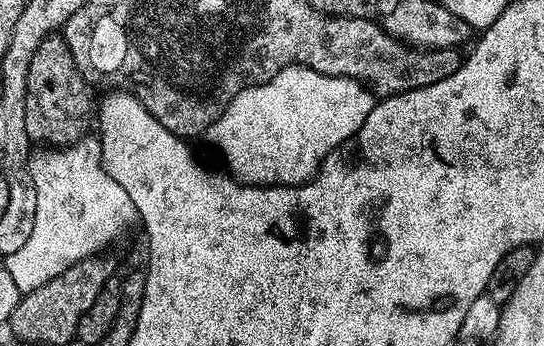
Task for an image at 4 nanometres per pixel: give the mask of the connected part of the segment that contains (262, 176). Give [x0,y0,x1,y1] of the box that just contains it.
[204,64,376,186]

